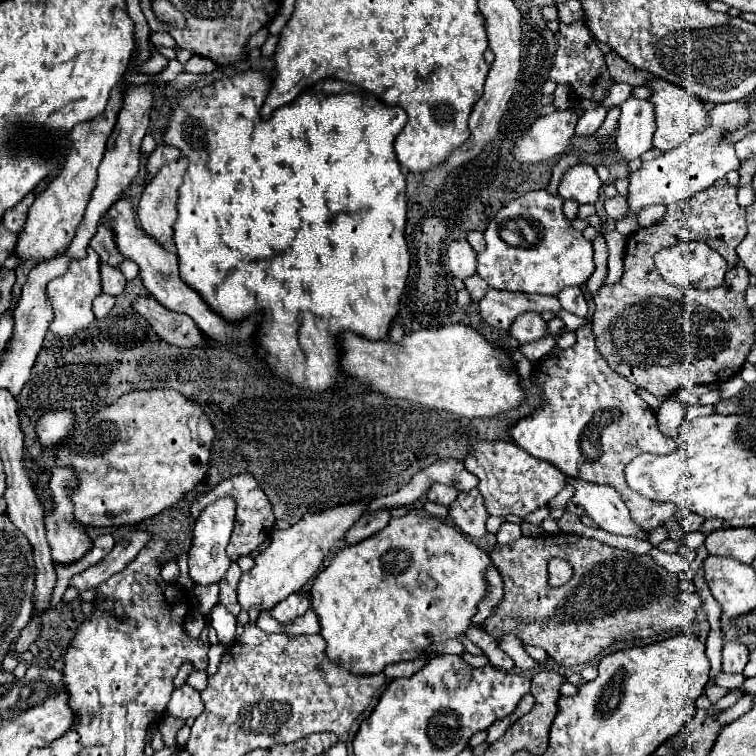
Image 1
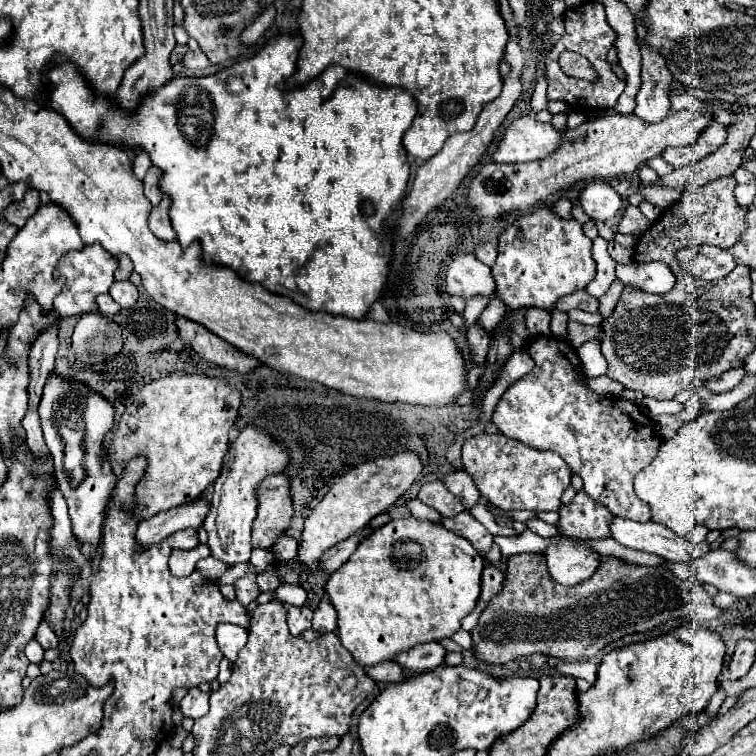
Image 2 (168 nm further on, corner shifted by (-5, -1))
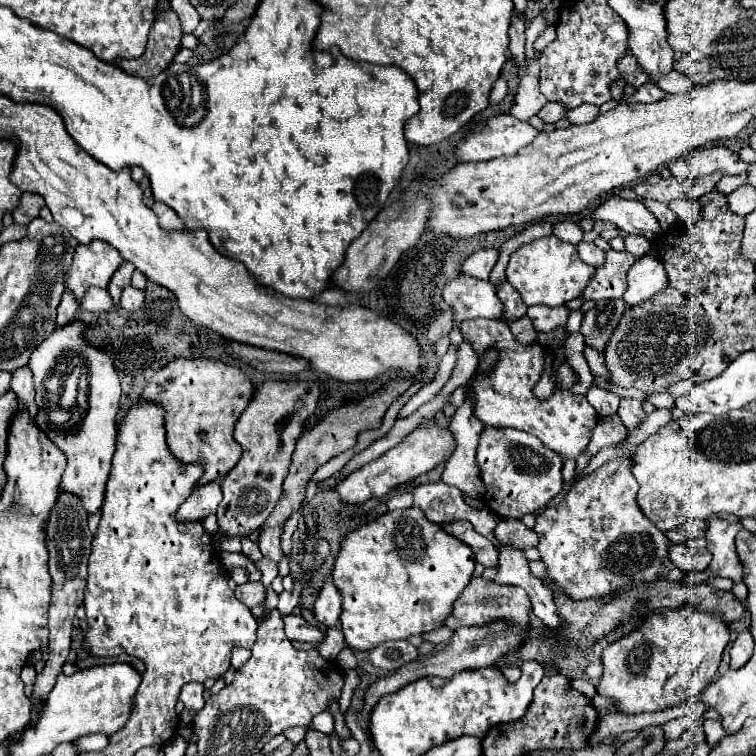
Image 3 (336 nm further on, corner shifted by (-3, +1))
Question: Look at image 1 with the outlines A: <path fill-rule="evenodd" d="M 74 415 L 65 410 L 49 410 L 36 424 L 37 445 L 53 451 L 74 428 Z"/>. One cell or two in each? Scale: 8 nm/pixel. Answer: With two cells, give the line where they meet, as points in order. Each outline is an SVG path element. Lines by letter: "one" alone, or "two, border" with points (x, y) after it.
A: one

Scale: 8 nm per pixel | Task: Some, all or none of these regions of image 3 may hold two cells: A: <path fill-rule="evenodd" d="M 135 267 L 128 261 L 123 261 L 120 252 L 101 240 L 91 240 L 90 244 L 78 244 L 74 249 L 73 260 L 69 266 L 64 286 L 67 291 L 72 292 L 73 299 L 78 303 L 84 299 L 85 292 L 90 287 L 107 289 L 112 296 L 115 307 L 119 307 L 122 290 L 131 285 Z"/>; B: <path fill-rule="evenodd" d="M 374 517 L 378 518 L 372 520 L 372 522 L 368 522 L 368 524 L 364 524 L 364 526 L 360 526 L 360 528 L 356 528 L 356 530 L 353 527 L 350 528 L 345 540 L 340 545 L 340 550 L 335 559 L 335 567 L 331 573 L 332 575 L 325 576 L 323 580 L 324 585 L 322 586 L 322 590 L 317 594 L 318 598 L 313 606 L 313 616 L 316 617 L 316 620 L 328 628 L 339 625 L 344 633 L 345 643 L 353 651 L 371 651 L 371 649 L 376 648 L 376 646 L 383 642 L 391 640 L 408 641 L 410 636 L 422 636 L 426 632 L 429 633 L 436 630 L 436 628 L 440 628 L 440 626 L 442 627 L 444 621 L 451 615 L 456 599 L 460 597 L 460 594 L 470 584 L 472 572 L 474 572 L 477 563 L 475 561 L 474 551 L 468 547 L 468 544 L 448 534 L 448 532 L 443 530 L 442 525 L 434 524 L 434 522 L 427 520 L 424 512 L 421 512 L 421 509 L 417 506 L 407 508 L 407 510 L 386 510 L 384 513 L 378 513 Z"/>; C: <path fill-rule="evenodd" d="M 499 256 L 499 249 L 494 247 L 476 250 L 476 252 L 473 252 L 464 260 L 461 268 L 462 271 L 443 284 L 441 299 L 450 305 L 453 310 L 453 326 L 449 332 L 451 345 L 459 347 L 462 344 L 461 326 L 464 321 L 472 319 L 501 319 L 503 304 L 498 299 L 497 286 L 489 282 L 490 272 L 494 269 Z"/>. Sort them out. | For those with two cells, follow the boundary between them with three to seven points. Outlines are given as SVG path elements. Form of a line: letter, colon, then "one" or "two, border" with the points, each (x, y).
A: two, border (122, 260), (111, 275), (107, 288)
B: two, border (330, 576), (341, 599), (341, 611), (338, 617), (339, 624)
C: two, border (462, 271), (475, 276), (488, 280)

